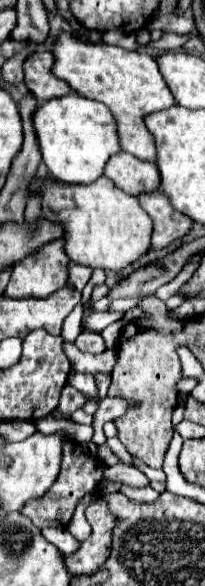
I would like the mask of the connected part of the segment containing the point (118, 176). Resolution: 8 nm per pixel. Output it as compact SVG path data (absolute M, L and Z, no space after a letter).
M126 151L114 155L108 161L104 175L128 195L144 195L160 189L160 175L156 163L140 161Z

